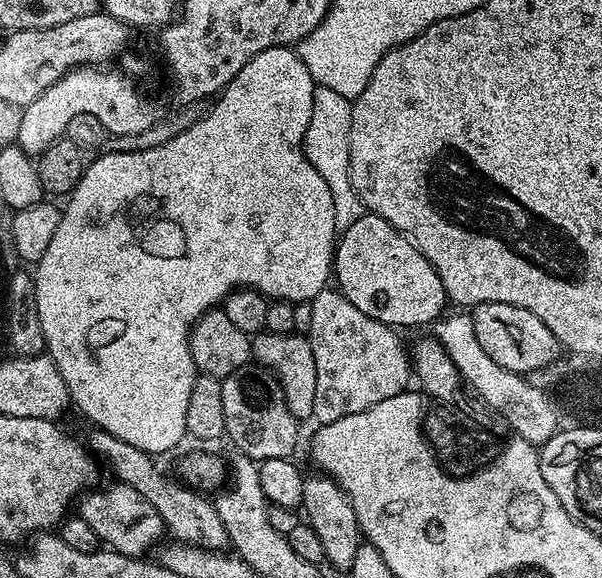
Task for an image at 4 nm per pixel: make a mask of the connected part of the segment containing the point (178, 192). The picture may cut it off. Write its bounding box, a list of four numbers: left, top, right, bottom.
[32,47,339,455]

